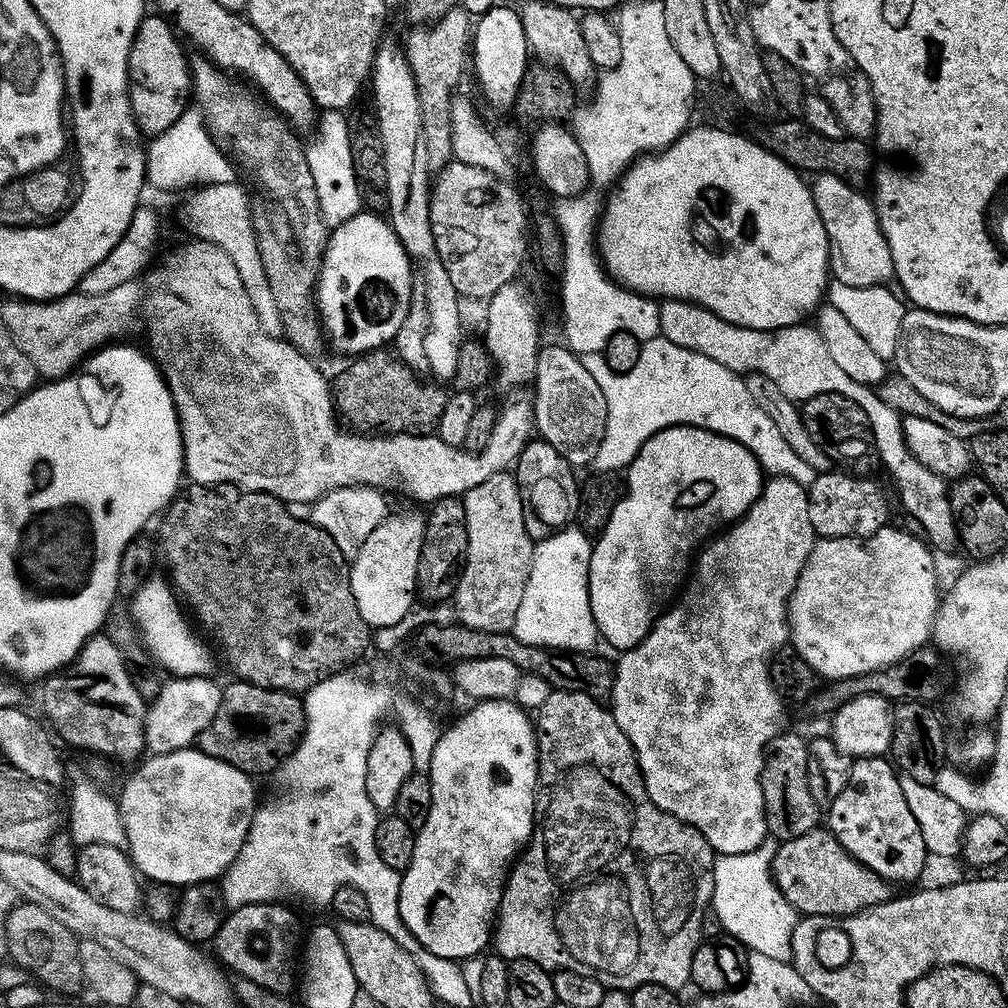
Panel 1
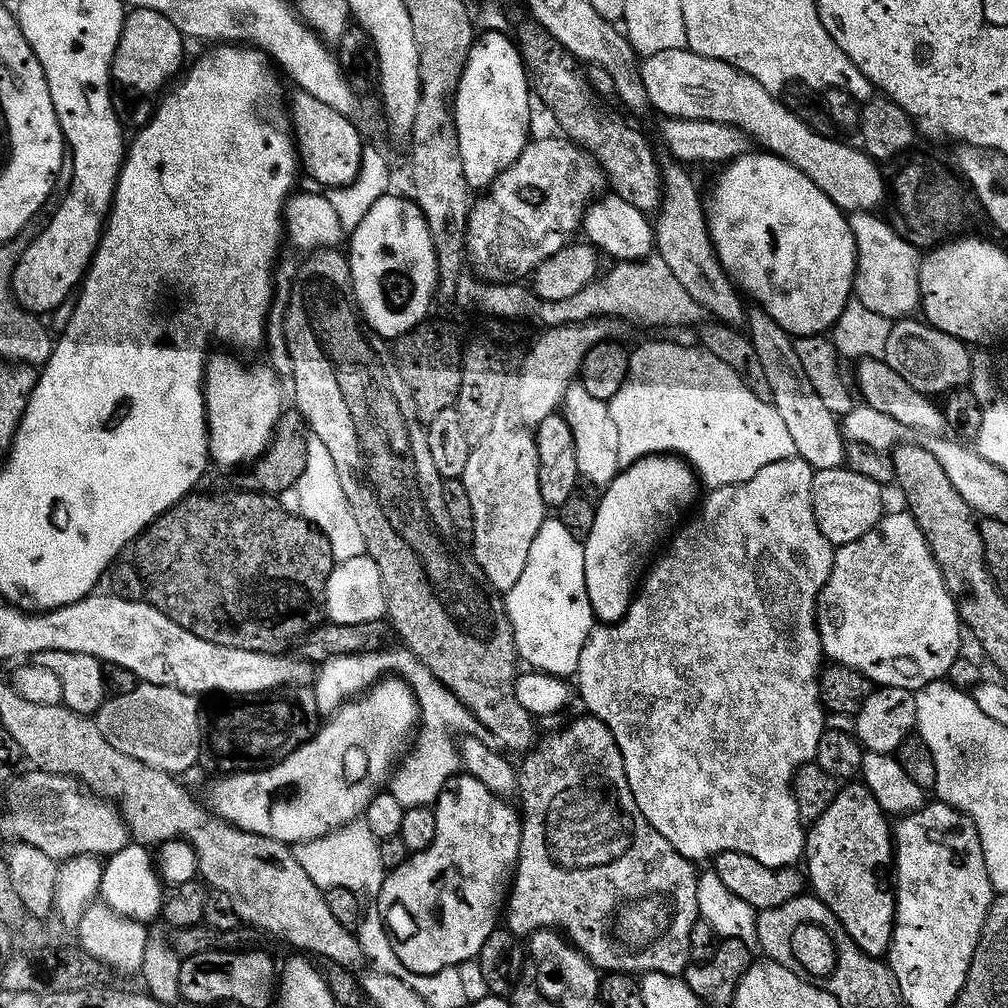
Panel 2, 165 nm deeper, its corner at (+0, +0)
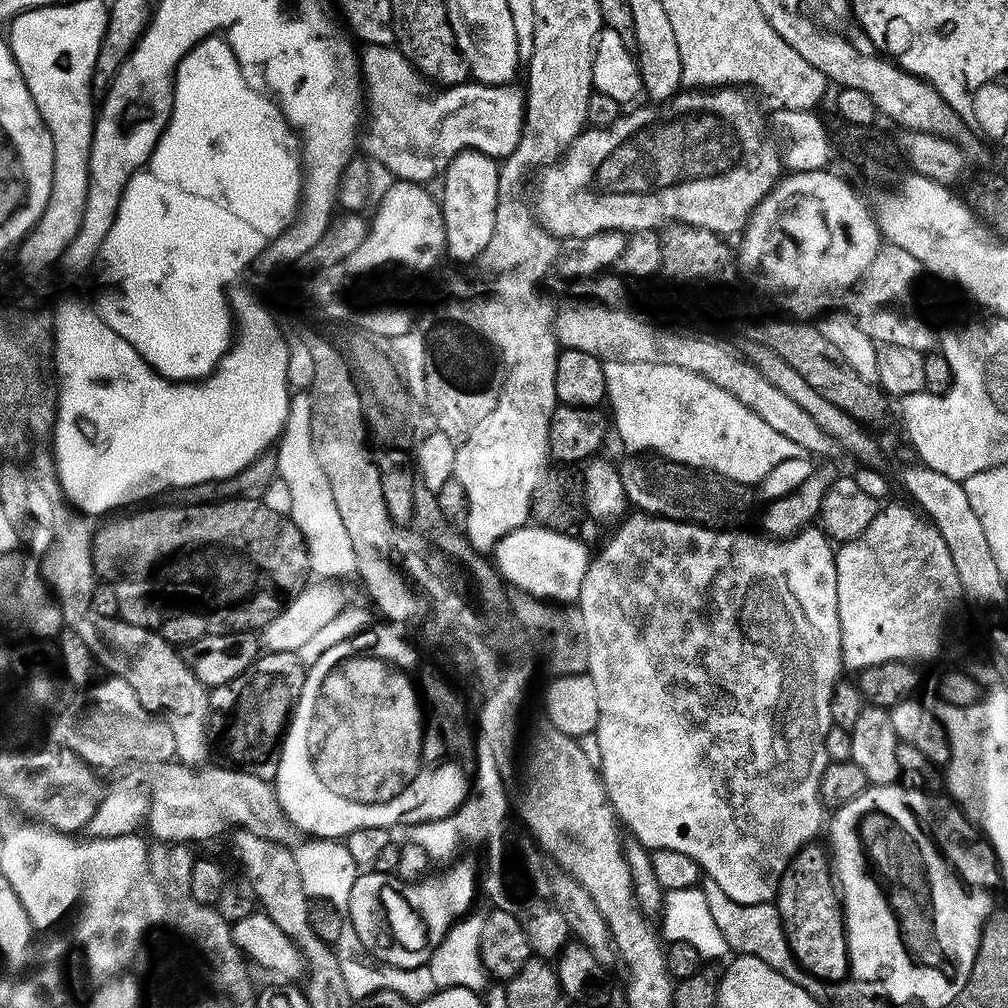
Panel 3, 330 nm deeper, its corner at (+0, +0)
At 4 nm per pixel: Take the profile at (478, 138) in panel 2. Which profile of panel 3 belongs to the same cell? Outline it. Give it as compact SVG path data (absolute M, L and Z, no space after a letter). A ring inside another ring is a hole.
M471 150L460 152L448 163L442 173L444 180L444 200L442 196L442 211L444 213L444 247L447 255L452 256L460 264L472 264L483 257L490 246L490 238L494 238L494 218L498 210L498 174L500 164L484 152Z

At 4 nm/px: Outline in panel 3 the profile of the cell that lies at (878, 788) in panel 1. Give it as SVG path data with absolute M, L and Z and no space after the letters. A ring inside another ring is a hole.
M819 843L804 845L784 871L780 889L774 901L784 919L788 947L794 960L804 967L807 975L817 980L835 982L849 975L848 943L844 937L844 909L830 871L830 856Z

